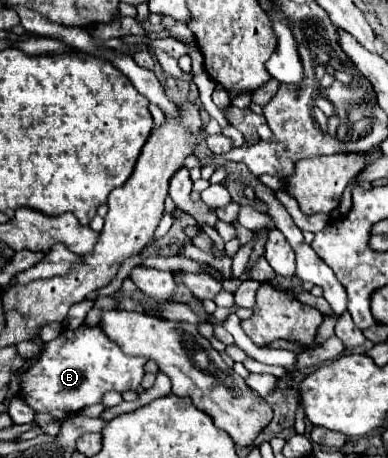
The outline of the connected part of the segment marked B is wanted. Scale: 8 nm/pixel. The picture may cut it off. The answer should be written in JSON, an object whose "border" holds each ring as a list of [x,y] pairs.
{"border":[[[81,324],[75,330],[63,328],[61,334],[51,340],[41,352],[39,360],[23,376],[23,388],[19,396],[35,410],[47,412],[57,420],[81,412],[85,406],[99,404],[109,390],[125,392],[139,390],[143,380],[145,358],[125,354],[101,326]]]}

